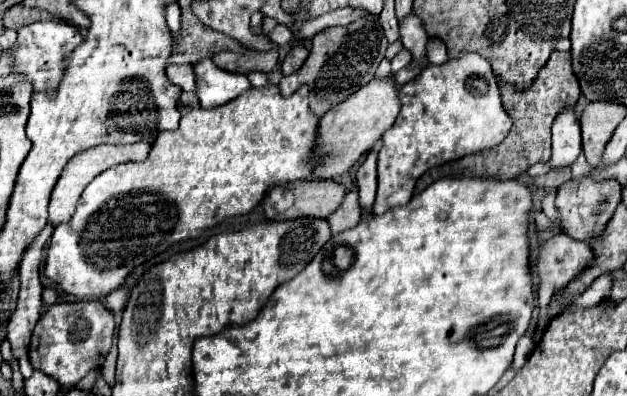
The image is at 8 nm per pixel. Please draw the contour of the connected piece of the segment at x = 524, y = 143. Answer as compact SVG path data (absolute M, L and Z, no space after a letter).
M554 51L550 61L542 67L538 79L532 83L532 87L528 91L518 93L518 91L508 89L508 85L500 85L500 91L502 91L504 107L510 113L512 121L514 121L508 137L500 145L496 145L492 149L486 149L486 151L480 151L478 155L470 153L470 155L466 155L466 157L462 157L458 161L446 163L442 167L428 169L418 179L414 193L420 193L422 189L426 189L430 183L434 183L440 177L448 177L448 175L456 177L456 175L464 173L466 169L470 169L472 175L482 173L486 177L514 179L514 177L520 177L530 165L550 159L550 155L552 155L552 151L550 151L550 127L552 127L552 121L558 115L558 109L564 109L566 105L576 103L578 97L580 97L580 85L578 85L578 79L576 79L574 71L572 71L570 53Z

